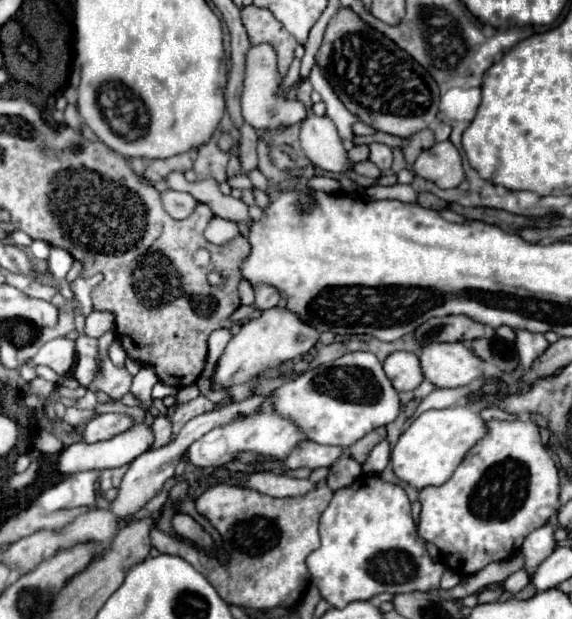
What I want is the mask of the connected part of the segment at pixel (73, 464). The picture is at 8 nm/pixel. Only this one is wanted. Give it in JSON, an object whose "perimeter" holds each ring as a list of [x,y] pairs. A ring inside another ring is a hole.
{"perimeter":[[[142,423],[142,425],[134,425],[130,427],[128,431],[112,437],[110,441],[100,441],[100,443],[74,443],[74,445],[68,445],[66,449],[60,451],[58,455],[58,471],[64,473],[64,475],[72,475],[72,473],[78,473],[78,471],[88,471],[88,469],[110,469],[110,467],[120,467],[124,463],[130,463],[134,461],[138,455],[142,455],[144,451],[148,451],[154,443],[154,435],[152,435],[152,429]]]}

